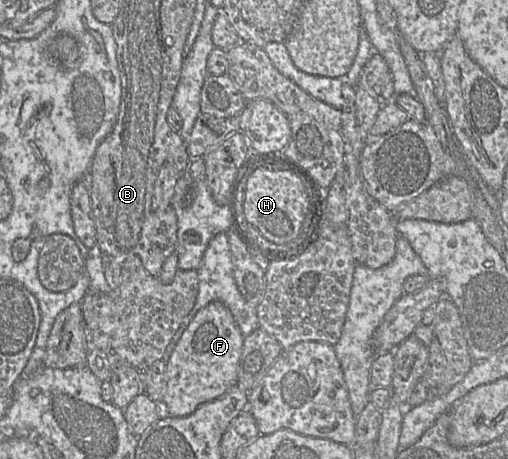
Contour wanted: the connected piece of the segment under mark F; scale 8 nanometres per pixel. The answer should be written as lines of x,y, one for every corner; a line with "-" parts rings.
213,301
200,309
177,342
166,364
166,393
162,402
170,416
185,417
201,405
224,396
236,385
238,364
244,336
230,310
221,302

